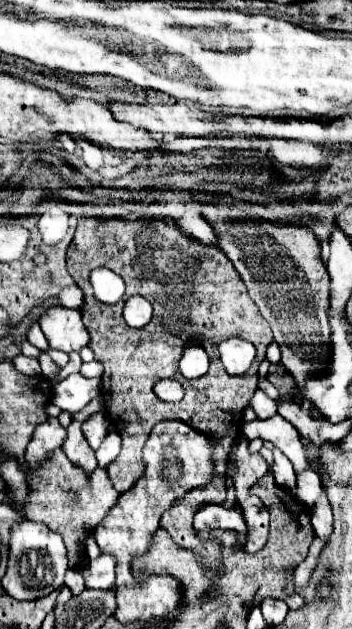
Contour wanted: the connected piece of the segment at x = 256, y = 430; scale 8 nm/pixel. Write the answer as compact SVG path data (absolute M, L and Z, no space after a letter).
M275 414L273 418L267 418L267 420L243 422L241 432L249 440L261 438L263 442L271 442L275 448L279 448L291 460L295 470L307 468L305 446L299 438L299 432L295 428L291 428L291 424L287 424L287 420L283 420L283 416Z

